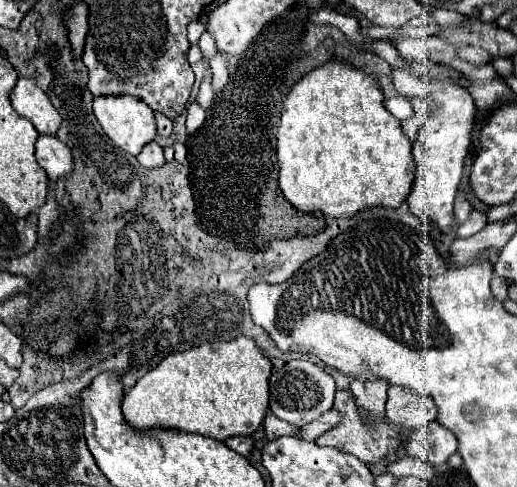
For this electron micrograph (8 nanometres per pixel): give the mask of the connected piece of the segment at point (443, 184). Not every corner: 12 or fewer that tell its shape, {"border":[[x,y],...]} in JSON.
{"border":[[393,68],[395,90],[435,106],[413,144],[407,204],[453,224],[477,106],[457,80]]}

